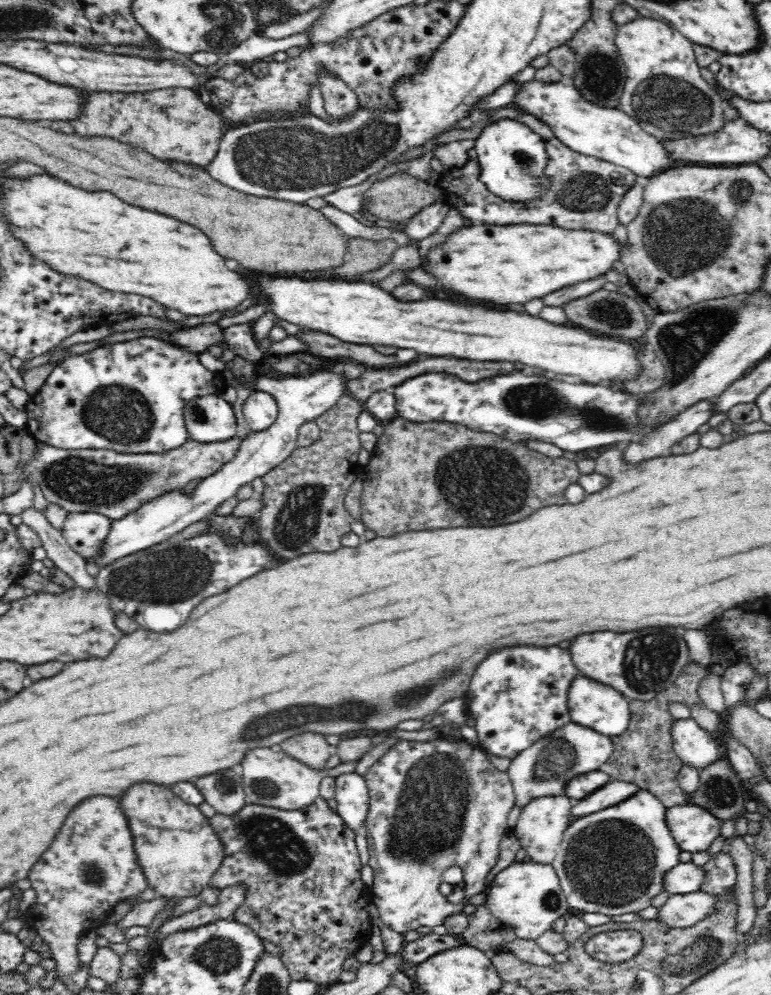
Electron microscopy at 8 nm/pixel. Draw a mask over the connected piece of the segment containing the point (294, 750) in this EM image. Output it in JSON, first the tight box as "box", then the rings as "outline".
{"box":[280,734,336,770],"outline":[[[298,734],[280,746],[286,755],[316,770],[323,769],[336,751],[322,734]]]}

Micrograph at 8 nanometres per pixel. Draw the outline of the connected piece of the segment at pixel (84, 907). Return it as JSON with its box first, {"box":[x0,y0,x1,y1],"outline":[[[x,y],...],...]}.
{"box":[26,796,148,979],"outline":[[[106,796],[88,798],[86,802],[74,806],[74,810],[68,814],[66,822],[58,830],[52,846],[30,869],[27,879],[30,880],[31,888],[36,892],[37,898],[26,920],[42,940],[48,943],[49,951],[52,953],[51,958],[55,962],[54,970],[60,979],[67,979],[82,968],[83,965],[78,957],[78,944],[84,933],[106,924],[112,908],[122,901],[137,898],[148,888],[146,877],[136,864],[134,840],[128,830],[128,822],[118,802]]]}

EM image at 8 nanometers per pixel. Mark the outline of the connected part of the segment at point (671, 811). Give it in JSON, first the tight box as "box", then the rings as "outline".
{"box":[666,803,723,852],"outline":[[[688,803],[666,808],[666,825],[674,844],[684,852],[704,852],[720,836],[723,821],[710,811]]]}

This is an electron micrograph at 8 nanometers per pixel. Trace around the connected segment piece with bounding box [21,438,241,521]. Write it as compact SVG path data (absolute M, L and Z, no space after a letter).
M239 439L202 444L188 440L165 453L130 454L110 449L66 450L35 441L30 460L23 462L23 481L40 487L49 503L69 513L94 511L110 520L124 518L143 504L172 488L182 489L194 478L206 478L230 462L240 446Z

